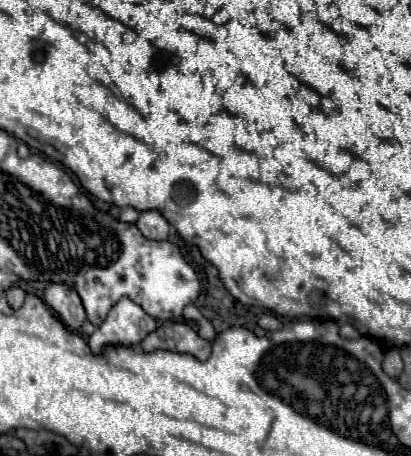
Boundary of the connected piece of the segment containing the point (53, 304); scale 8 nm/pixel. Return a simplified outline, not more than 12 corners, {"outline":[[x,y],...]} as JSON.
{"outline":[[52,282],[44,300],[70,328],[86,320],[82,300],[68,282]]}

